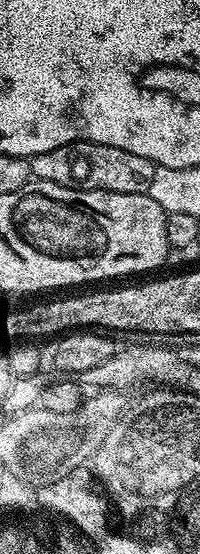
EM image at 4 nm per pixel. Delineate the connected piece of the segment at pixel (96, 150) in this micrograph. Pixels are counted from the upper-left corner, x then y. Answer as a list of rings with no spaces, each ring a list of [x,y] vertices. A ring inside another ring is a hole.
[[[74,141],[53,151],[30,158],[32,178],[61,183],[61,187],[74,189],[100,189],[101,191],[121,191],[122,193],[146,193],[153,183],[157,166],[133,151],[121,151],[121,147],[105,147],[105,143]]]

